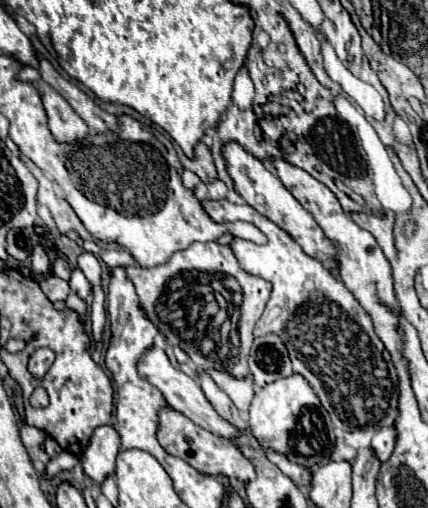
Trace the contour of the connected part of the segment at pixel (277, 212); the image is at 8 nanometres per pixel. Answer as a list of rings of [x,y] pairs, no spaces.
[[[237,142],[225,144],[223,146],[223,156],[225,156],[225,162],[227,162],[229,174],[231,174],[233,182],[235,182],[235,190],[239,192],[239,196],[249,206],[253,206],[259,214],[267,216],[271,222],[275,222],[285,232],[289,232],[297,240],[297,244],[303,248],[305,254],[315,256],[319,250],[323,250],[333,260],[337,258],[337,250],[333,248],[333,244],[329,242],[329,238],[321,232],[321,228],[315,222],[315,218],[291,196],[291,192],[281,184],[281,180],[263,166],[263,162],[259,162],[255,156],[249,156],[249,152],[245,152]]]

